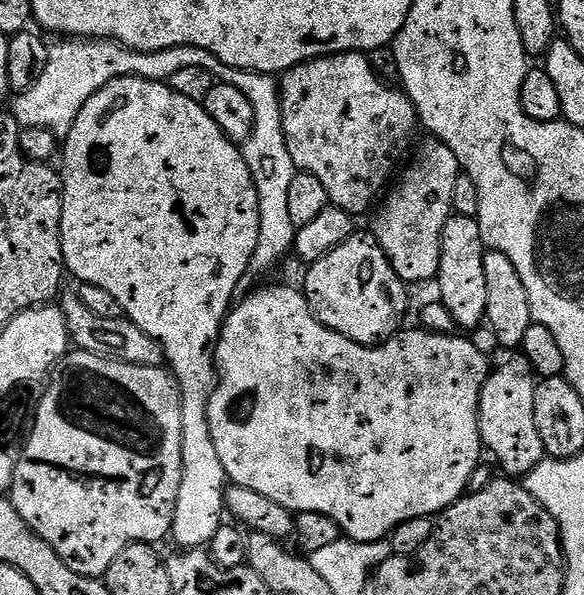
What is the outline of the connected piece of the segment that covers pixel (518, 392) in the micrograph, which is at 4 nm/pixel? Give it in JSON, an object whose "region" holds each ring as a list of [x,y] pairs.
{"region":[[[511,351],[506,354],[507,358],[504,359],[503,362],[500,363],[499,366],[494,366],[493,372],[488,376],[487,382],[483,385],[483,390],[481,391],[481,399],[479,400],[479,434],[481,435],[481,439],[483,440],[484,450],[488,454],[491,453],[495,456],[495,461],[500,465],[501,468],[504,469],[506,476],[511,479],[523,479],[526,478],[528,473],[531,473],[535,470],[539,465],[542,465],[545,460],[545,454],[543,452],[543,444],[541,443],[541,431],[537,431],[537,415],[533,411],[533,399],[535,398],[535,386],[537,384],[536,378],[532,376],[531,364],[529,363],[529,359],[524,357],[522,352],[519,351]]]}

